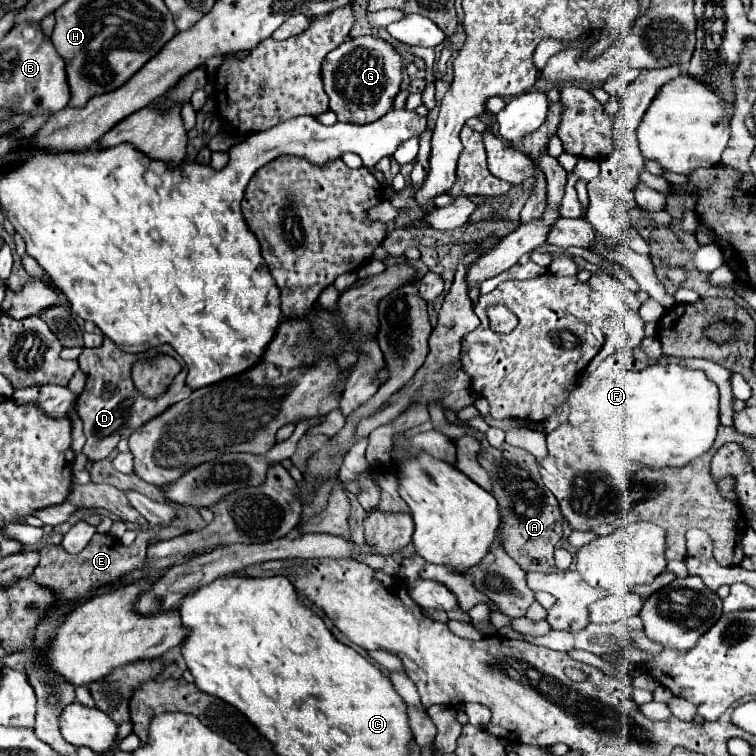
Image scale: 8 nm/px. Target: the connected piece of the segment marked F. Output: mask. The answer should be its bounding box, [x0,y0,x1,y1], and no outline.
[544,365,719,470]

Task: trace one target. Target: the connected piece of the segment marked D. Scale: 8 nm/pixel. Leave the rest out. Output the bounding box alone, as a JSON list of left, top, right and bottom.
[77,338,193,460]

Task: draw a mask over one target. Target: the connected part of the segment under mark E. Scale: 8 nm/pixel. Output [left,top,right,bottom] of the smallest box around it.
[33,526,185,604]

